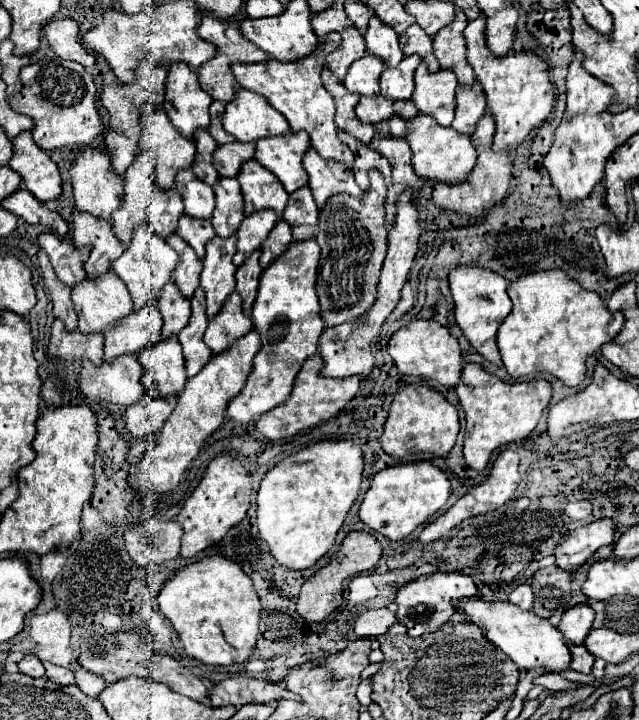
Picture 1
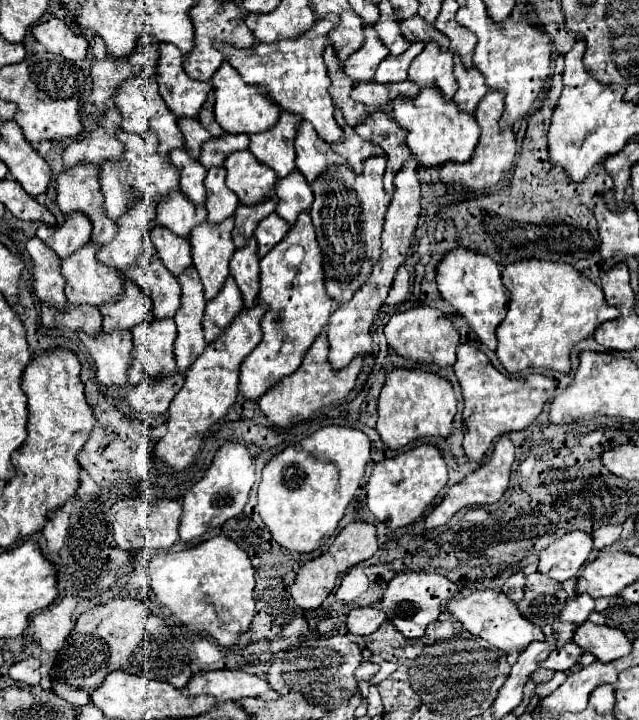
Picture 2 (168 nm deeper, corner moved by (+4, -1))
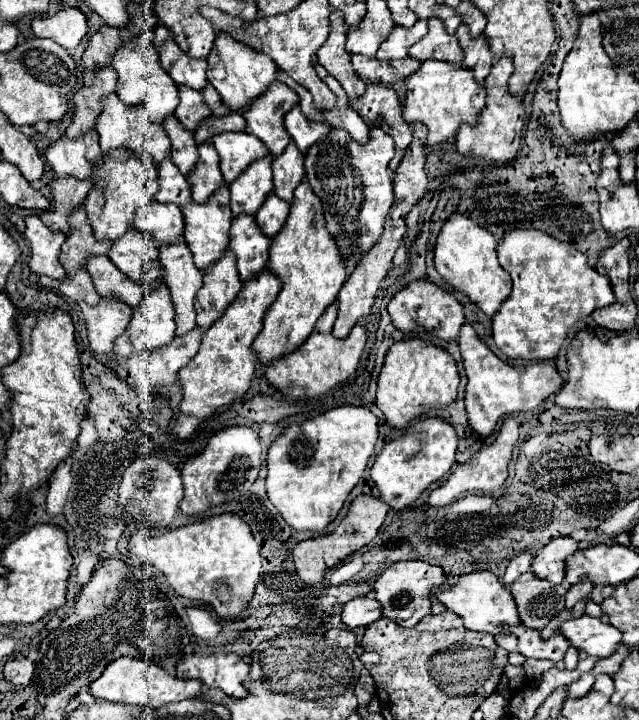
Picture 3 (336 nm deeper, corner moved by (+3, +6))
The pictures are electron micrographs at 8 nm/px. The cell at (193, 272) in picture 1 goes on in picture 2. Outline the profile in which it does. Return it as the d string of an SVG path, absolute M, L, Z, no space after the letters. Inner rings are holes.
M157 225L151 229L149 239L155 245L157 255L163 261L163 265L175 277L179 277L187 267L193 265L189 239L179 239L179 235L171 235L169 231L163 231L163 227L157 227Z

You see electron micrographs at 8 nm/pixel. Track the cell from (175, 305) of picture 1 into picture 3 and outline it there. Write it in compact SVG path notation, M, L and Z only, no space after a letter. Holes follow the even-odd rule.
M128 228L124 236L114 240L108 256L124 274L130 276L130 280L142 282L150 288L154 286L154 280L162 280L164 272L156 260L158 250L152 240L138 228Z

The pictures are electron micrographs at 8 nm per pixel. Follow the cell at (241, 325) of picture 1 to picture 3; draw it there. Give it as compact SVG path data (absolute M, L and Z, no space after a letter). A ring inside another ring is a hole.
M226 250L222 258L204 270L204 284L194 300L196 324L210 328L214 320L224 314L240 288L242 280L236 270L236 256L232 250Z

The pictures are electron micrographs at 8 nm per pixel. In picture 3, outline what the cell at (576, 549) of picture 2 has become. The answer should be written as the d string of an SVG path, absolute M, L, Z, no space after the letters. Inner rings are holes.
M564 536L546 544L532 562L532 572L536 578L548 580L552 584L560 584L564 580L564 560L578 550L578 542Z

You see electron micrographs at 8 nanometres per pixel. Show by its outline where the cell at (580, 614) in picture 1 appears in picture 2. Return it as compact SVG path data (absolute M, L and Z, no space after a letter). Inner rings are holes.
M577 595L573 601L567 603L567 607L561 611L559 619L561 619L561 623L581 625L587 621L593 607L595 607L595 601L589 595Z

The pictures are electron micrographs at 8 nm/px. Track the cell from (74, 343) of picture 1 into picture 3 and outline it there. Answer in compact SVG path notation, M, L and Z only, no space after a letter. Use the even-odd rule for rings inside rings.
M80 268L78 272L74 272L72 276L64 276L62 280L56 278L48 278L48 276L40 276L40 284L44 288L54 288L56 292L64 294L66 298L74 300L74 302L86 302L86 304L98 304L100 294L96 292L88 270Z

